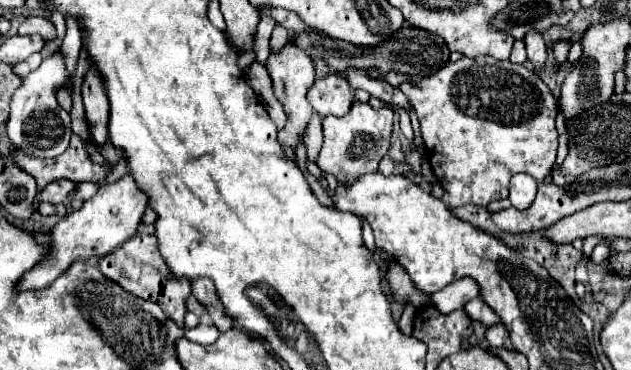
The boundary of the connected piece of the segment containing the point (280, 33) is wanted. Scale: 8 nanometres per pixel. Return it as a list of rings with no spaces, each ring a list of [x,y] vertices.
[[[277,25],[273,29],[273,35],[271,35],[271,51],[277,51],[277,49],[283,49],[283,45],[289,41],[289,31],[281,25]]]

